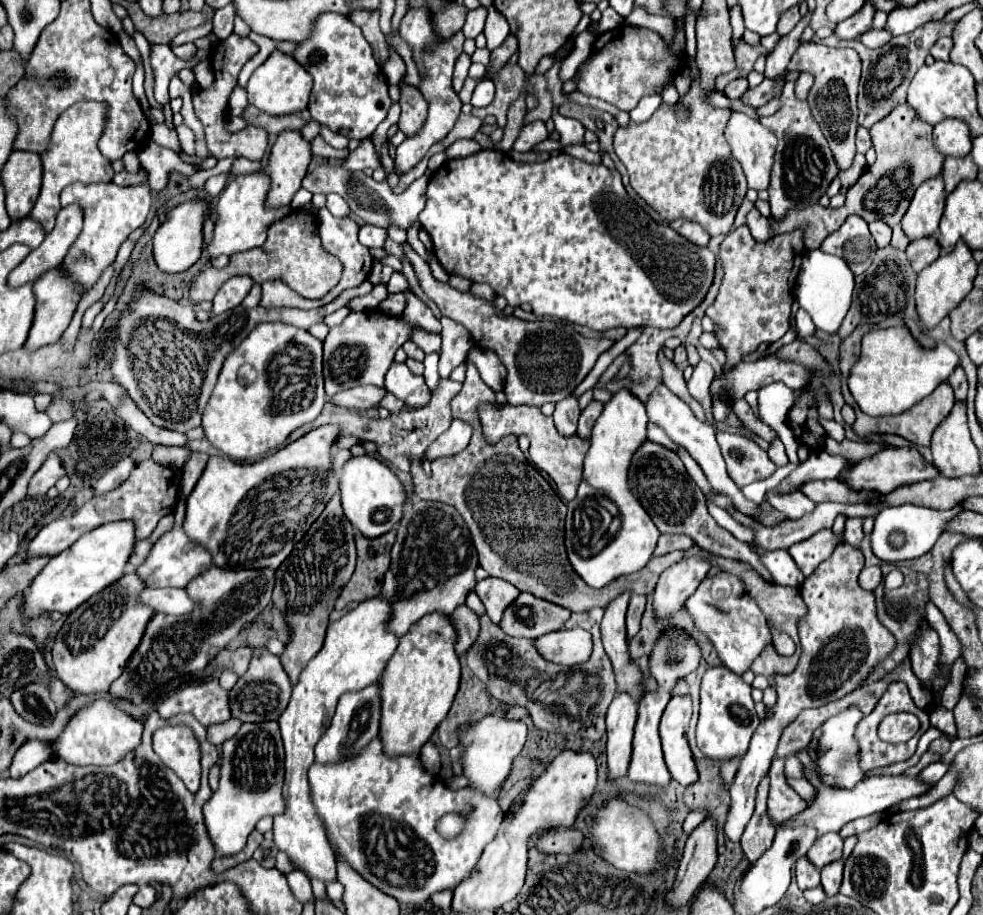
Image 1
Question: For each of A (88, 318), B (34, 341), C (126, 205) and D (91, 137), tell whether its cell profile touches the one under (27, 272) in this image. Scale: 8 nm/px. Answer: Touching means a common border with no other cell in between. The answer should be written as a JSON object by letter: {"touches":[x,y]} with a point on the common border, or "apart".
{"A":"apart","B":{"touches":[47,270]},"C":{"touches":[81,226]},"D":{"touches":[55,221]}}

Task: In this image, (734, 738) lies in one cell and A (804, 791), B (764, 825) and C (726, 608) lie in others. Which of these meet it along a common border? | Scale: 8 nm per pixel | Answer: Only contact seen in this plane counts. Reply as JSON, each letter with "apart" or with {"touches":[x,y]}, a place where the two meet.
{"A":"apart","B":"apart","C":{"touches":[730,670]}}

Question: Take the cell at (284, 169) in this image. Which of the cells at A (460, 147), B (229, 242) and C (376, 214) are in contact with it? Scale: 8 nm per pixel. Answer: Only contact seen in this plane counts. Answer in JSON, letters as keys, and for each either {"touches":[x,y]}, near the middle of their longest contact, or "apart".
{"A":"apart","B":{"touches":[268,193]},"C":{"touches":[302,179]}}

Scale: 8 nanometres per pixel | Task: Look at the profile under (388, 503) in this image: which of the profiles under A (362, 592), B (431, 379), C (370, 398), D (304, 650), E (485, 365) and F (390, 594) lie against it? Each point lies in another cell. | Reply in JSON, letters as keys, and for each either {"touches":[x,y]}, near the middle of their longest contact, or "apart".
{"A":{"touches":[373,537]},"B":"apart","C":"apart","D":{"touches":[344,513]},"E":"apart","F":{"touches":[402,516]}}

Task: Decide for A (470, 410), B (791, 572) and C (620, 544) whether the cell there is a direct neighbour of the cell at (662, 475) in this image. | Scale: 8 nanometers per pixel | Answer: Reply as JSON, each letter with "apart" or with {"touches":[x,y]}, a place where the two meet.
{"A":{"touches":[735,560]},"B":{"touches":[767,569]},"C":{"touches":[636,496]}}

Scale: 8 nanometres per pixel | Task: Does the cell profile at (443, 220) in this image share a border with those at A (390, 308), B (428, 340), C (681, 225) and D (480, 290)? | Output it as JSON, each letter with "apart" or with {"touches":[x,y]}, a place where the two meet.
{"A":"apart","B":"apart","C":{"touches":[684,236]},"D":{"touches":[489,285]}}

